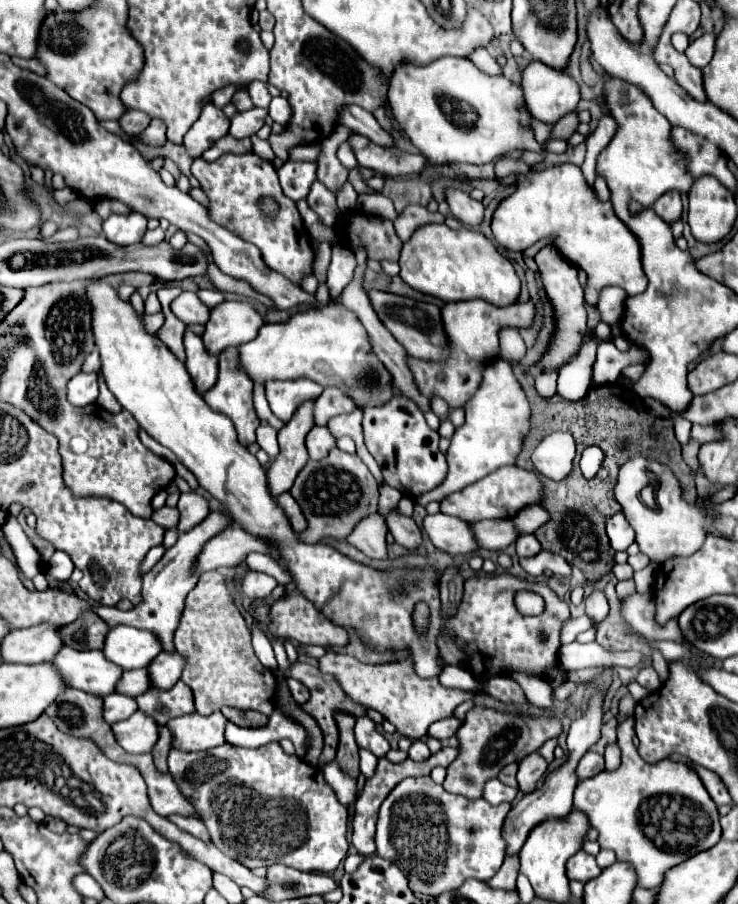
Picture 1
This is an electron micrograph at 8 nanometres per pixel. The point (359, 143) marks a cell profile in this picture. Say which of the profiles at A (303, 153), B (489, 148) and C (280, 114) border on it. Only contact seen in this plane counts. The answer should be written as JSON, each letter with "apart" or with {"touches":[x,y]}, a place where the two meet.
{"A":"apart","B":{"touches":[425,157]},"C":"apart"}

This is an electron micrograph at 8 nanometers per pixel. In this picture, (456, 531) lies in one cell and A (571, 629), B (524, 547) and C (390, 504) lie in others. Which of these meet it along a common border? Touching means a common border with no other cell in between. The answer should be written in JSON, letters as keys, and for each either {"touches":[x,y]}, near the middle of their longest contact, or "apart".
{"A":"apart","B":"apart","C":"apart"}

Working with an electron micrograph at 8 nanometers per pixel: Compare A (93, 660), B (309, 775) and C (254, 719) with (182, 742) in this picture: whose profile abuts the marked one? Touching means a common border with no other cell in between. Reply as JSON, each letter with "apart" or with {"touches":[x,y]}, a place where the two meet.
{"A":"apart","B":{"touches":[196,751]},"C":{"touches":[224,715]}}

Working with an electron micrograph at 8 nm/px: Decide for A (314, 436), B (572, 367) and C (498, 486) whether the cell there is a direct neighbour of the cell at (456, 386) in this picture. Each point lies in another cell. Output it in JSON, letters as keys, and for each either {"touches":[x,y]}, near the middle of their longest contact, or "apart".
{"A":"apart","B":"apart","C":"apart"}

